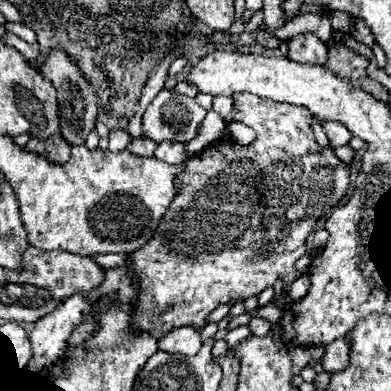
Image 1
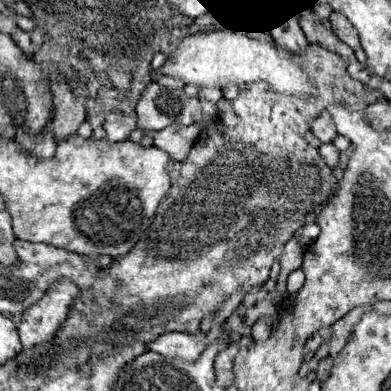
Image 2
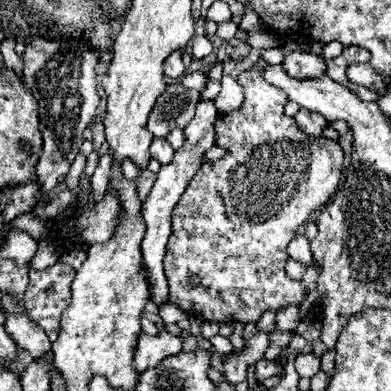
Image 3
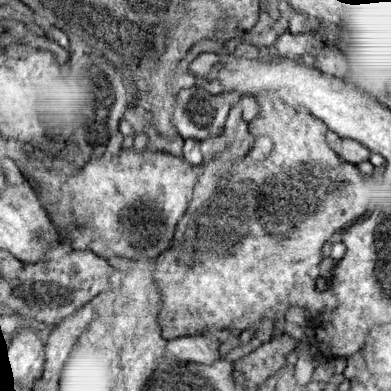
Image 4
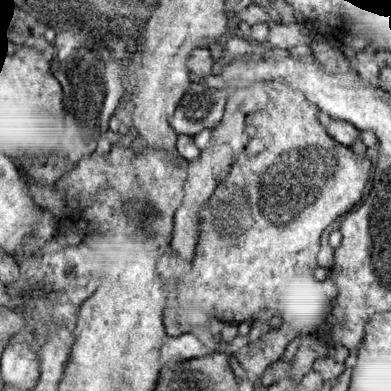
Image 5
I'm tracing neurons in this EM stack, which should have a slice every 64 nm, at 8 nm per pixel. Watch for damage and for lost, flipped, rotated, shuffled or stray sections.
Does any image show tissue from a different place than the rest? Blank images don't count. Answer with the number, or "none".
none

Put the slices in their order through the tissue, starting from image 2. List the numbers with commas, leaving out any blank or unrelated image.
2, 1, 4, 5, 3

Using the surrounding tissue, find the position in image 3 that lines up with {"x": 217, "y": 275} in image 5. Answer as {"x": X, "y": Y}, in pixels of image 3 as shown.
{"x": 190, "y": 274}

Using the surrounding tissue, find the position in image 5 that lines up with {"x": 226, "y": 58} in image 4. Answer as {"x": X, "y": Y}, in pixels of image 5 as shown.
{"x": 219, "y": 53}

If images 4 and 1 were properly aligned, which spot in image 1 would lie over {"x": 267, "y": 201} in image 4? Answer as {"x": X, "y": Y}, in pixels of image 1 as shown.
{"x": 259, "y": 194}

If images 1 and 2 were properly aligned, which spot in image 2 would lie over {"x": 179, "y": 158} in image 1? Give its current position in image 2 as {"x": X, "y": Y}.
{"x": 178, "y": 147}

